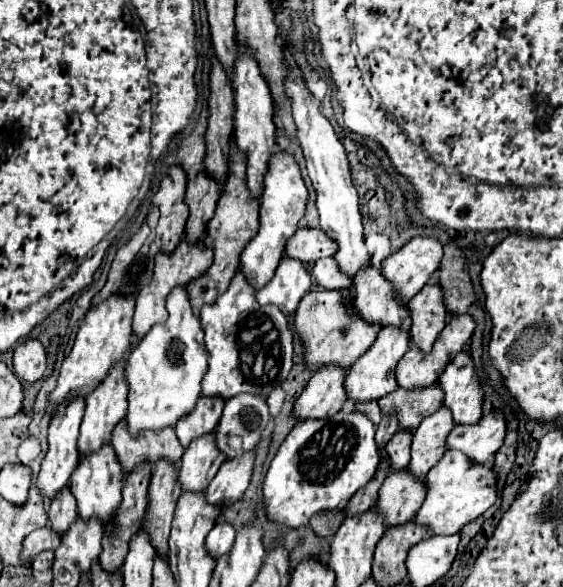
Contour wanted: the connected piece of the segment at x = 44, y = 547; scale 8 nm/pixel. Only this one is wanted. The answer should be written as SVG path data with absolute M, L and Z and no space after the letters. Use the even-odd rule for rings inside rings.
M42 527L42 529L36 529L32 531L26 539L24 539L24 545L22 545L22 551L20 551L20 563L22 567L30 567L34 557L42 551L48 551L48 549L58 549L60 545L60 539L58 535L54 535L54 531L50 531L48 527Z

